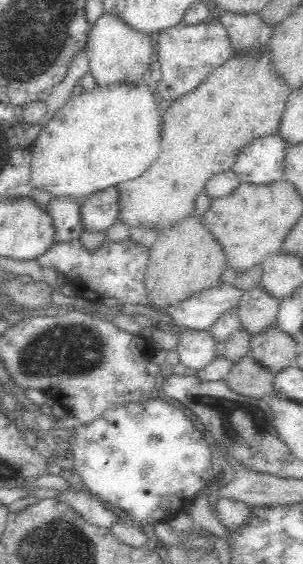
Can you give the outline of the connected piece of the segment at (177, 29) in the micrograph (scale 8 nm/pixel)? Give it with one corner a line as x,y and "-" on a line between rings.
216,16
211,22
187,24
180,22
158,32
158,55
161,64
161,78
157,84
159,98
173,102
183,94
192,92
216,66
224,64
234,48
227,30

